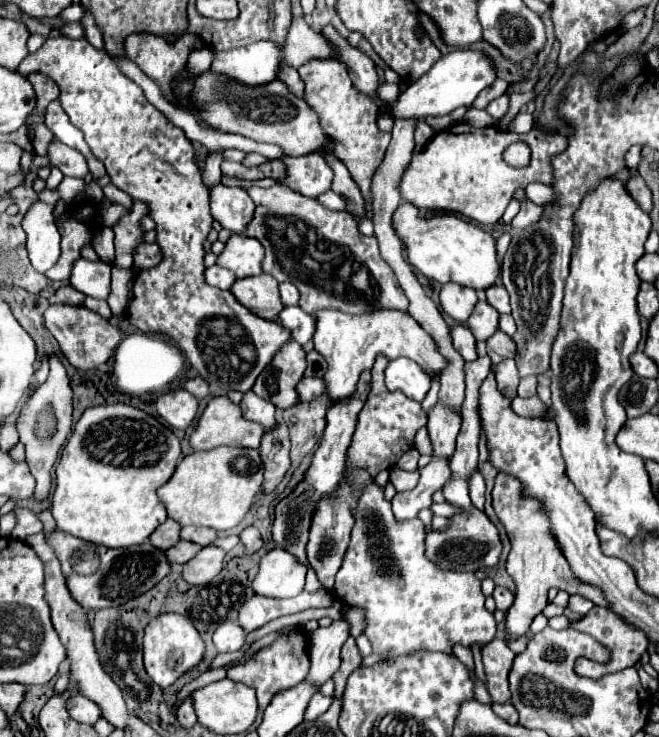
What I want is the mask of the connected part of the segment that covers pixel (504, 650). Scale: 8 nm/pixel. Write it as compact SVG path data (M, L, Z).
M492 639L482 649L482 661L486 667L486 687L494 703L508 703L510 701L508 673L514 661L512 651L504 641Z

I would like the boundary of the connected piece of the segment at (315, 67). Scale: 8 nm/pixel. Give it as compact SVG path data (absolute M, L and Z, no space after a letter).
M310 59L308 63L300 65L298 69L302 81L306 83L306 103L318 113L322 131L332 141L334 155L346 165L352 179L358 183L362 195L364 195L364 207L368 219L372 219L372 177L376 169L380 167L386 147L390 143L390 135L382 133L376 125L376 103L370 95L360 93L342 63L336 59Z

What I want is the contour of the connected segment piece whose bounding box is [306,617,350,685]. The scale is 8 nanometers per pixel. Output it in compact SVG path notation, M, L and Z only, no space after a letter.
M346 617L336 619L330 627L320 627L312 633L310 641L310 673L306 679L312 683L328 681L340 667L340 647L350 637L350 623Z

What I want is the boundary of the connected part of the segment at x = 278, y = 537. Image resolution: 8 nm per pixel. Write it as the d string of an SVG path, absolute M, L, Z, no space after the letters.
M364 371L360 375L360 381L358 381L352 397L338 399L336 403L330 403L328 413L326 413L328 425L326 425L326 431L322 435L320 447L314 453L312 465L306 471L304 481L286 499L282 499L276 505L276 521L274 521L274 529L272 529L274 541L280 547L284 547L286 551L294 553L306 565L308 565L308 561L304 555L304 547L308 543L308 519L312 519L312 503L316 503L316 499L320 499L320 495L324 495L324 491L332 491L332 487L336 487L336 483L340 483L340 475L344 475L344 451L348 449L348 443L354 435L360 407L364 407L364 403L366 403L368 383L370 383L370 371Z

